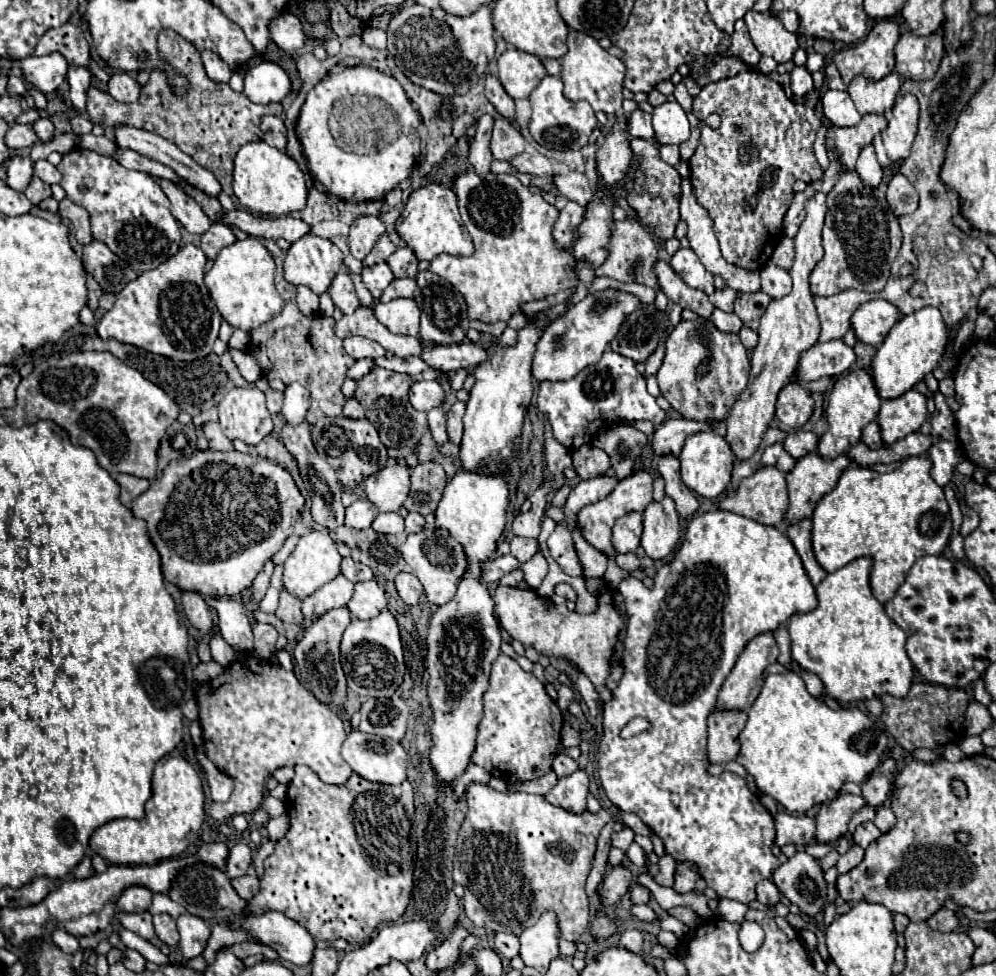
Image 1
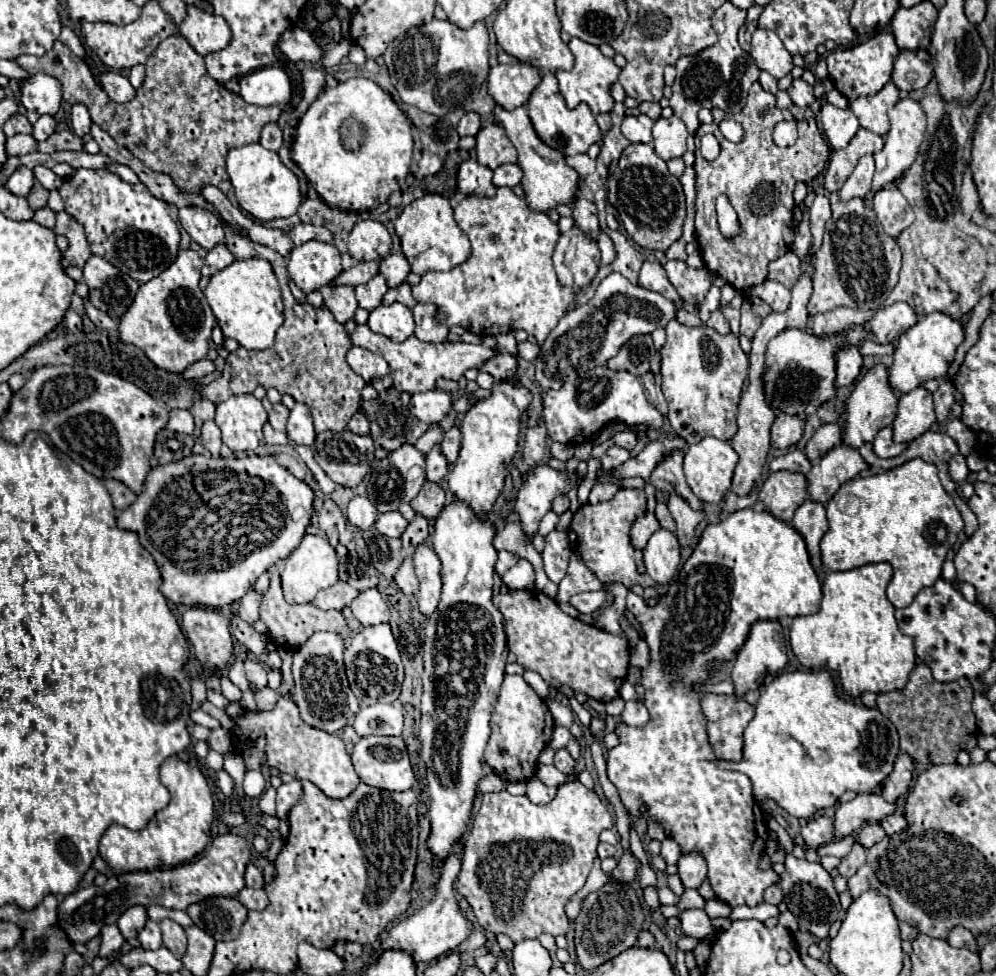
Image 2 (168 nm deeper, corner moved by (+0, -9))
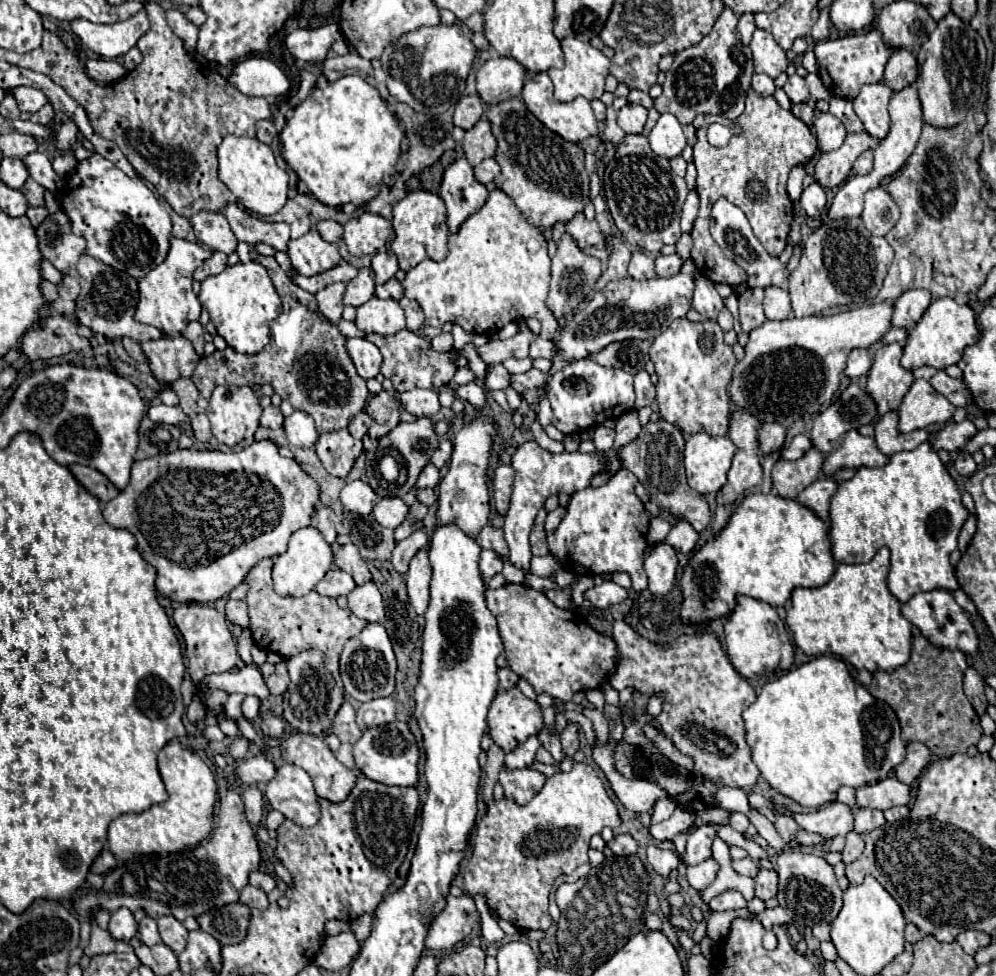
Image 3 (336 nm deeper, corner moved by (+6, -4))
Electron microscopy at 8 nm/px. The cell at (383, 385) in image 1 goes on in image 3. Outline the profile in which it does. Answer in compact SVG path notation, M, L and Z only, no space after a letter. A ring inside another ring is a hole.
M381 391L369 397L365 405L365 413L373 419L369 427L369 437L381 439L383 435L387 435L387 431L397 427L401 421L401 403L397 399L397 393Z

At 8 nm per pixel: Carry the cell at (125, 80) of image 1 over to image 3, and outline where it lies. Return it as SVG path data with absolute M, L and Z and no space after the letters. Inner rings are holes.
M89 59L87 61L87 75L91 79L95 79L97 83L105 83L105 85L115 83L121 77L125 77L125 73L127 71L123 69L123 65L113 59L109 59L109 61L107 59Z

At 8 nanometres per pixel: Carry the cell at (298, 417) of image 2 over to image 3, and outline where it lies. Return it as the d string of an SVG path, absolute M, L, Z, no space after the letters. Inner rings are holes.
M293 411L289 417L285 417L283 429L287 433L289 443L295 447L313 447L319 437L311 415L307 415L305 411Z

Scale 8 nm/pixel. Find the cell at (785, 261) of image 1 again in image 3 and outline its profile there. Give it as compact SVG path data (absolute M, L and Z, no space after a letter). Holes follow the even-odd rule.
M719 197L711 209L711 235L717 241L717 245L723 249L723 253L747 271L749 287L769 287L769 285L775 285L781 289L789 287L787 265L783 265L779 257L773 257L765 251L765 247L751 233L745 213L739 207L735 207L731 201L727 201L725 197Z

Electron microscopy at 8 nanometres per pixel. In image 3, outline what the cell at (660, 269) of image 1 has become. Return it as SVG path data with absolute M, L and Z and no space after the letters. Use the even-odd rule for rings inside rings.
M641 251L633 253L633 259L629 263L629 275L633 279L655 279L657 273L655 273L655 261L653 261L653 257L647 257Z

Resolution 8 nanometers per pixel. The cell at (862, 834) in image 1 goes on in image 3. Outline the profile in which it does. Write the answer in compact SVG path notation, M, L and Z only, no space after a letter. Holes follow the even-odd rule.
M863 809L855 813L855 833L859 835L867 835L873 829L881 827L885 823L883 813L881 811L871 811L871 809Z

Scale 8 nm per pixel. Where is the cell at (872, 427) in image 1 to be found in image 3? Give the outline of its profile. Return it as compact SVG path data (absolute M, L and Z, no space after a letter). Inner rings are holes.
M891 411L875 423L877 449L887 457L891 457L899 451L911 451L917 445L921 445L923 441L931 439L935 434L935 432L927 433L923 429L917 429L917 431L911 431L911 433L899 433L897 431L897 419L899 419L897 413Z

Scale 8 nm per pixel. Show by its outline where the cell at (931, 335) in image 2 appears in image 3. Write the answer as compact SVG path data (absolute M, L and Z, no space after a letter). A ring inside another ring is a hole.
M937 299L929 305L929 309L923 313L921 321L909 331L909 337L903 347L901 365L907 371L913 371L923 365L931 365L935 369L945 369L949 365L955 365L963 349L979 339L979 329L975 323L975 313L969 305L959 305L955 299Z

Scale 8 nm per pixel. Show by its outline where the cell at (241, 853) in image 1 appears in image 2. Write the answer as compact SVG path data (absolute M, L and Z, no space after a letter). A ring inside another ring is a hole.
M249 864L247 866L247 872L245 872L245 882L249 888L263 888L265 886L265 880L263 880L263 874L253 866Z

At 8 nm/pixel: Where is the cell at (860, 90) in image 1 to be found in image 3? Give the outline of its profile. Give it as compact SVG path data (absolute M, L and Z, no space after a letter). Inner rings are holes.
M871 83L861 89L861 93L853 99L853 109L857 117L863 121L865 131L875 137L883 139L889 131L889 113L887 103L893 91L885 83Z

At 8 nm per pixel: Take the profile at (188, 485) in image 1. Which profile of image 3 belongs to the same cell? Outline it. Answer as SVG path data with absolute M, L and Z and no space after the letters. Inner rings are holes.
M257 441L245 449L241 449L239 453L223 453L223 451L197 451L197 449L177 449L173 453L167 455L157 455L157 457L149 457L143 461L135 461L133 469L131 469L131 481L127 485L127 489L123 489L115 499L111 499L105 509L103 509L103 517L107 519L109 525L119 527L119 529L127 529L133 533L135 541L137 541L137 549L143 555L143 559L147 563L151 563L157 569L157 591L165 597L169 597L171 601L177 603L213 603L219 597L231 593L245 577L247 573L255 567L257 561L265 559L265 557L275 557L287 551L287 543L289 537L301 529L307 527L311 521L311 513L315 511L315 503L319 503L319 487L317 483L299 469L299 465L293 459L281 457L277 451L277 445L271 441Z

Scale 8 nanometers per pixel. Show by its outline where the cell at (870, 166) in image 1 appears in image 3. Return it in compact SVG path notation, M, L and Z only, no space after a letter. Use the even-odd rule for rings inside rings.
M865 151L857 157L857 161L853 163L853 173L857 175L867 175L873 167L873 153L871 151Z

